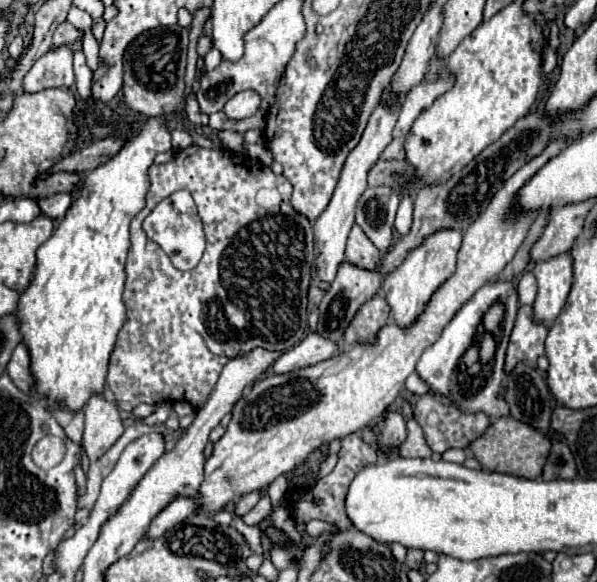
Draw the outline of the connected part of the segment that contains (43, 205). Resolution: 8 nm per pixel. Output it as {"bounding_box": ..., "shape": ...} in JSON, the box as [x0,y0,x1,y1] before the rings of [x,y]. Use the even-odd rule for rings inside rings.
{"bounding_box":[36,192,72,220],"shape":[[[64,192],[36,200],[40,212],[52,220],[58,220],[64,216],[64,210],[68,210],[68,202],[72,202],[72,196],[64,194]]]}

